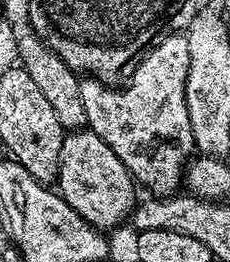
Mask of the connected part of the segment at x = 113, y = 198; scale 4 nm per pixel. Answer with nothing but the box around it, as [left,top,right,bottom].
[55,128,133,232]

